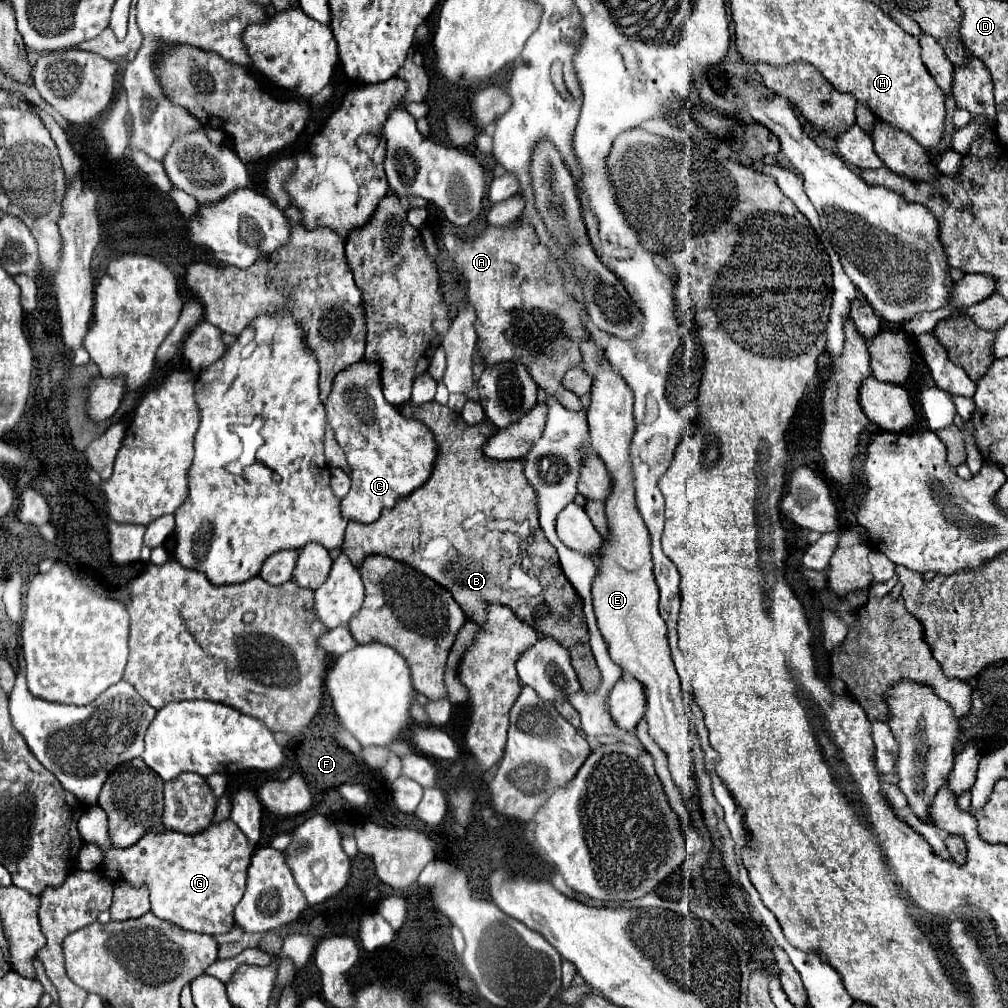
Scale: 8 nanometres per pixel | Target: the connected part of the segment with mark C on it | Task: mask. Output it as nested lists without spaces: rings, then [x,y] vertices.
[[[360,360],[338,372],[324,402],[328,424],[352,468],[352,488],[342,500],[342,516],[356,522],[374,522],[382,508],[392,508],[400,496],[422,486],[436,458],[436,442],[430,430],[416,420],[404,418],[382,394],[380,364]]]

